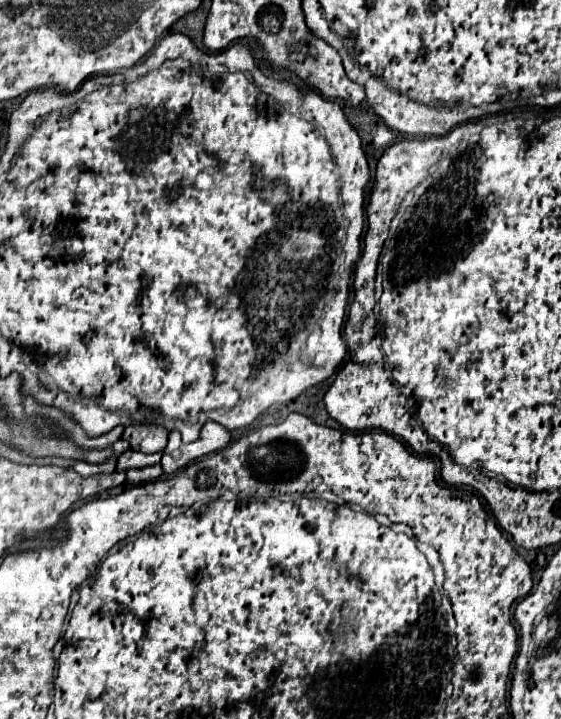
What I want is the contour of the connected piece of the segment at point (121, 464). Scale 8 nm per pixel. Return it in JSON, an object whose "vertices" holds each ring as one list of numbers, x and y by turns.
{"vertices":[[128,449,128,451,124,451,124,455,118,457,116,469,118,469,118,471,126,471,126,469,132,469,132,467,140,469,140,467,156,465,156,463,160,463,160,459,162,459,162,453,144,455,144,453,140,453,140,451,132,451,132,449]]}

